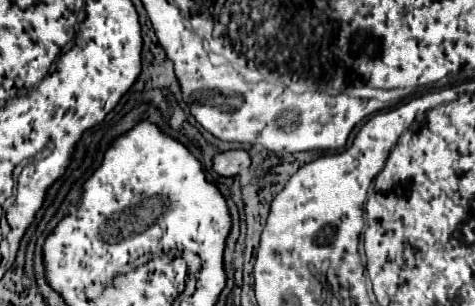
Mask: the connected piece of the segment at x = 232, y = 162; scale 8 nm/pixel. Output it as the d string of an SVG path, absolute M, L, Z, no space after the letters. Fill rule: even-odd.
M233 149L233 151L225 151L225 153L229 153L229 155L219 153L213 159L213 169L223 177L239 175L243 169L247 169L251 165L251 157L245 149Z

